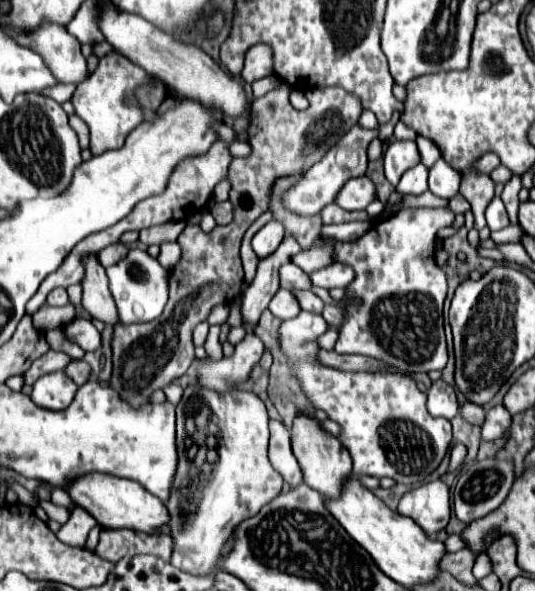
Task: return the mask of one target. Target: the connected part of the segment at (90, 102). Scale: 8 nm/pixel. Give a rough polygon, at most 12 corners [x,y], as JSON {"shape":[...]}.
{"shape":[[112,51],[76,87],[90,151],[120,149],[144,121],[150,77]]}

